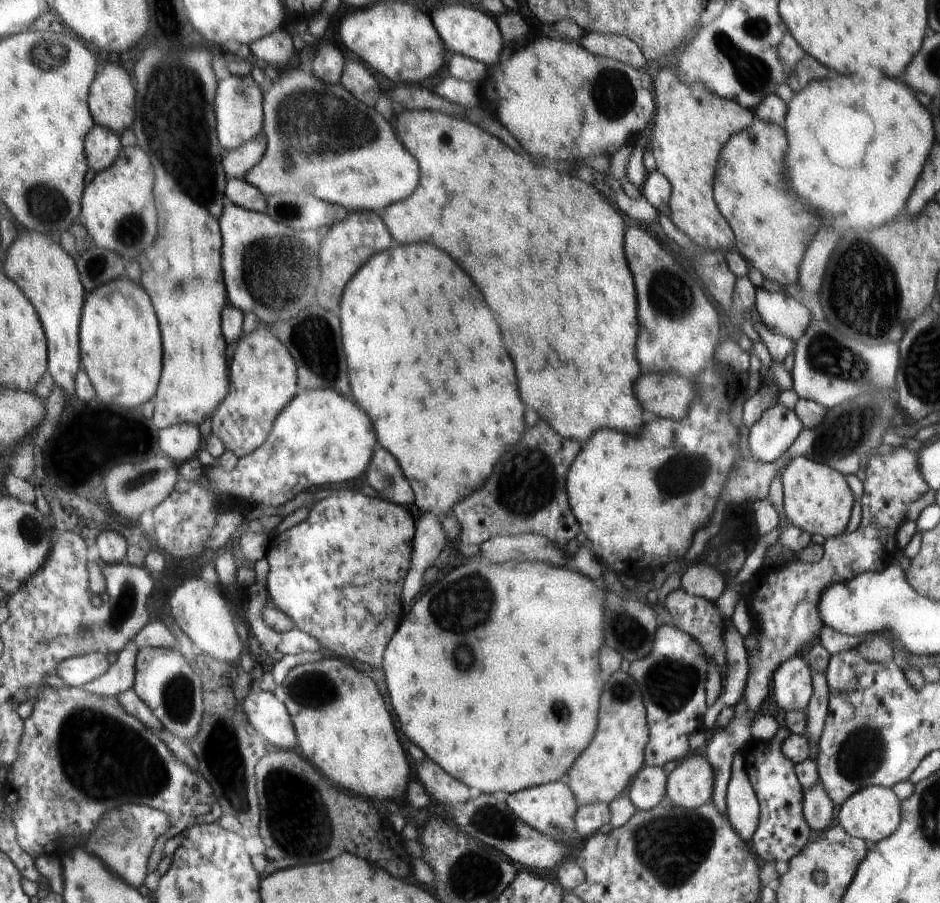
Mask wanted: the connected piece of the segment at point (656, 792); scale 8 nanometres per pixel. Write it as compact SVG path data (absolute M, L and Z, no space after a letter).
M643 765L628 792L636 810L653 809L665 797L666 783L667 776L662 767Z

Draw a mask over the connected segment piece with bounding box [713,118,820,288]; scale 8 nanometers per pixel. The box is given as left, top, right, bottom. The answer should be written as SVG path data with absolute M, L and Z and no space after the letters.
M756 118L754 122L739 133L732 135L728 144L719 154L713 182L713 197L718 210L728 221L735 236L736 250L747 260L748 264L760 270L768 280L778 282L783 287L793 286L797 282L798 267L814 235L820 230L820 219L812 218L810 210L804 210L796 196L785 184L783 172L784 155L787 151L787 140L784 129L772 123L762 122Z

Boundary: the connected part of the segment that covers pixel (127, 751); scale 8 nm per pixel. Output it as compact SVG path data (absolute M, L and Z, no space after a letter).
M50 685L40 687L33 702L27 705L22 741L19 742L19 756L11 764L11 768L12 780L4 782L1 786L1 790L6 797L6 805L8 804L11 808L9 817L15 826L15 835L19 841L19 845L23 847L32 858L52 856L52 858L56 857L61 860L70 853L72 849L84 846L84 840L90 836L98 822L100 822L100 818L110 811L110 808L115 808L118 804L132 803L163 810L168 815L170 821L168 830L166 830L162 836L159 836L158 840L154 843L147 862L147 871L154 872L154 870L157 870L158 864L160 864L164 842L170 840L170 838L174 838L176 835L182 834L182 832L193 826L209 825L212 823L218 824L223 814L220 805L216 802L216 798L214 798L214 794L212 794L212 790L210 790L210 784L208 784L206 780L202 780L198 774L192 772L190 767L180 760L180 758L176 758L176 756L168 750L165 743L145 724L142 724L135 716L128 714L128 712L122 708L117 697L100 696L85 691L82 687L68 686L56 688Z

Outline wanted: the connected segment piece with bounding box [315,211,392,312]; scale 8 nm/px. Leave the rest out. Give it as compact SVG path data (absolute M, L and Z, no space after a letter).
M348 212L346 218L333 223L324 236L323 246L320 248L323 276L319 288L316 289L316 302L324 310L340 312L340 296L342 296L342 290L346 290L344 286L376 252L390 248L390 244L392 244L392 236L388 234L382 220L372 212Z

